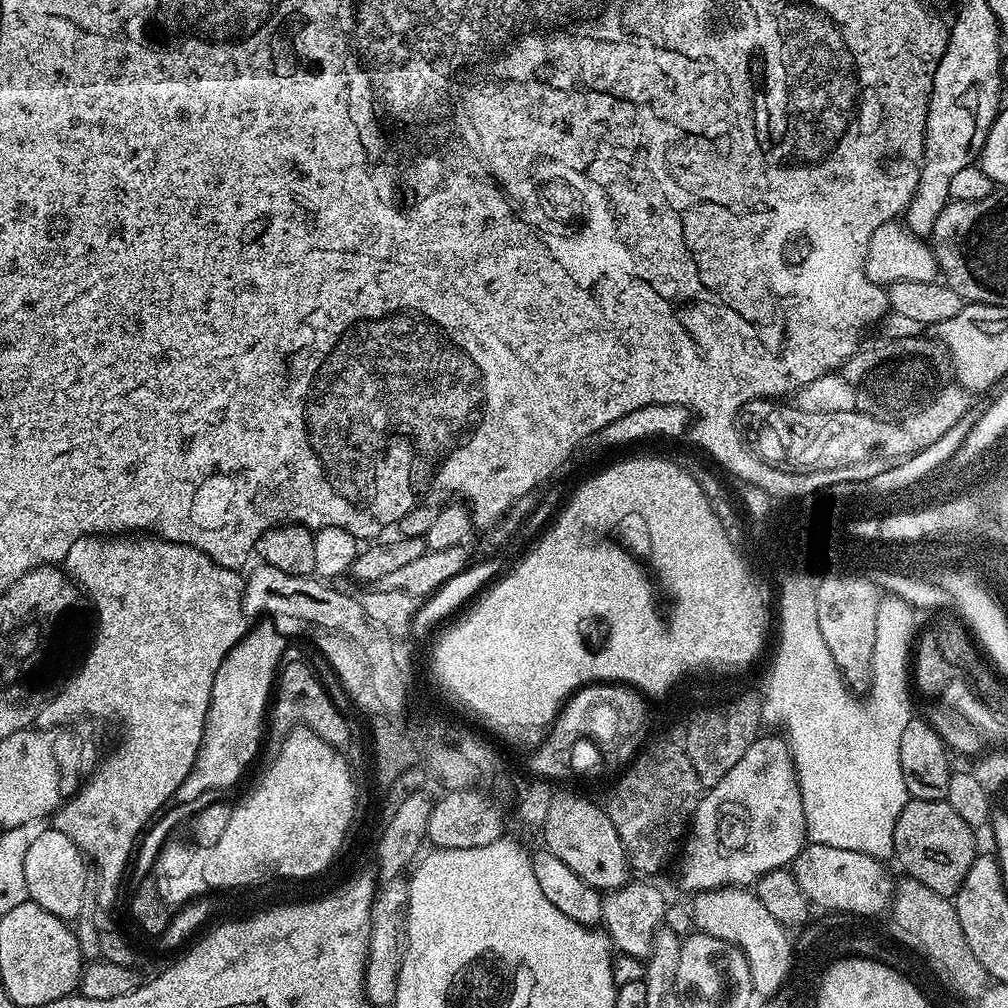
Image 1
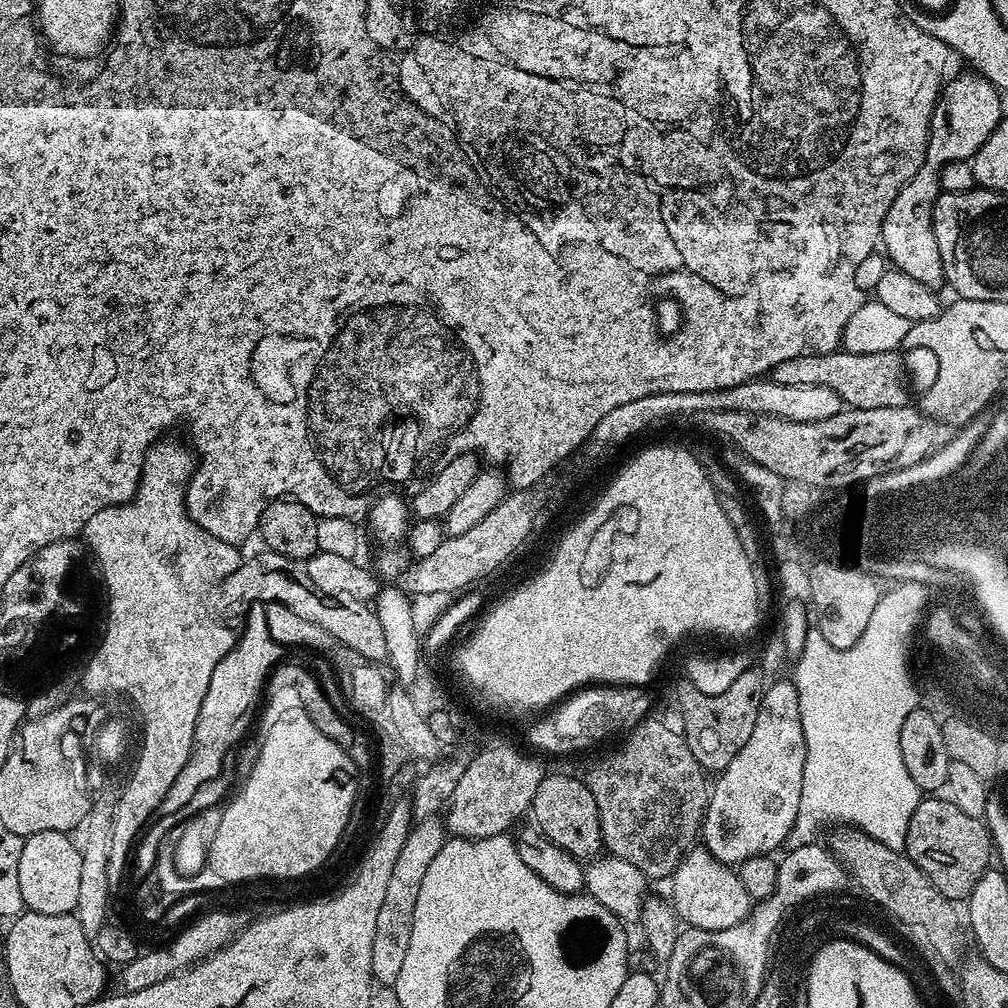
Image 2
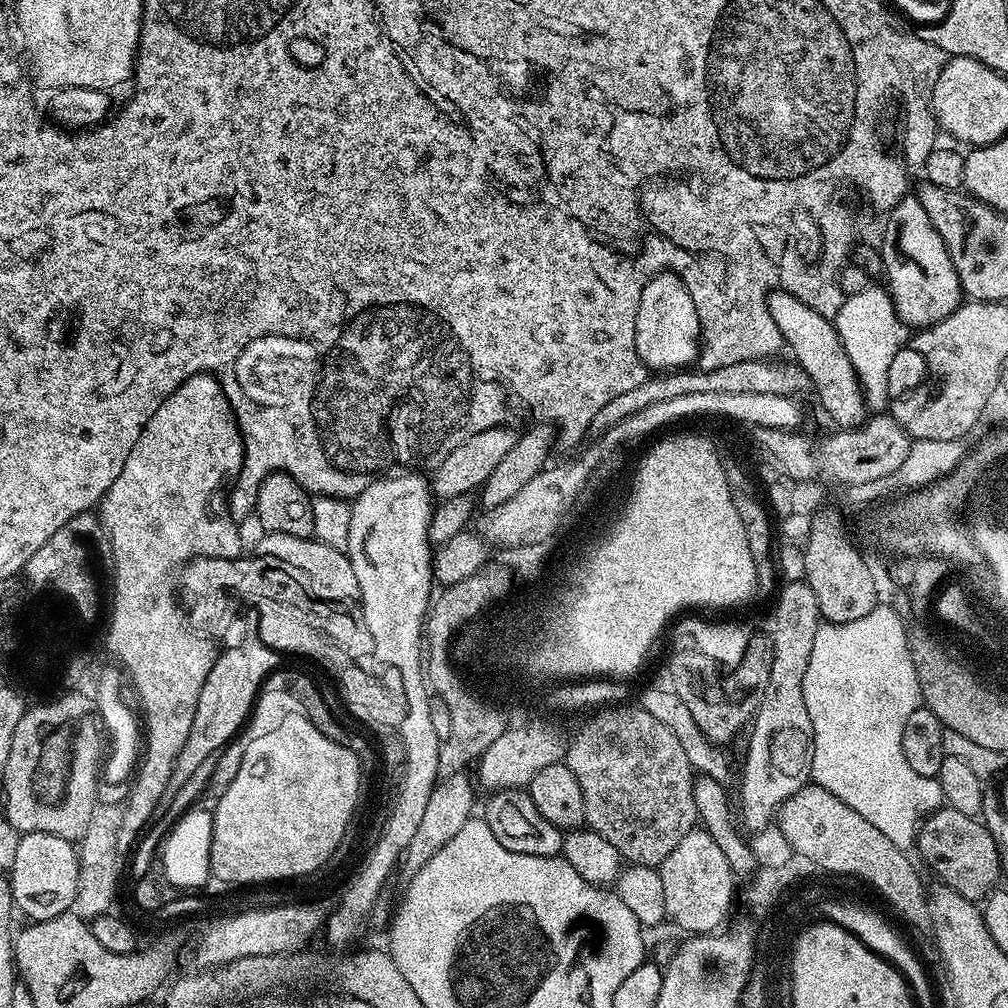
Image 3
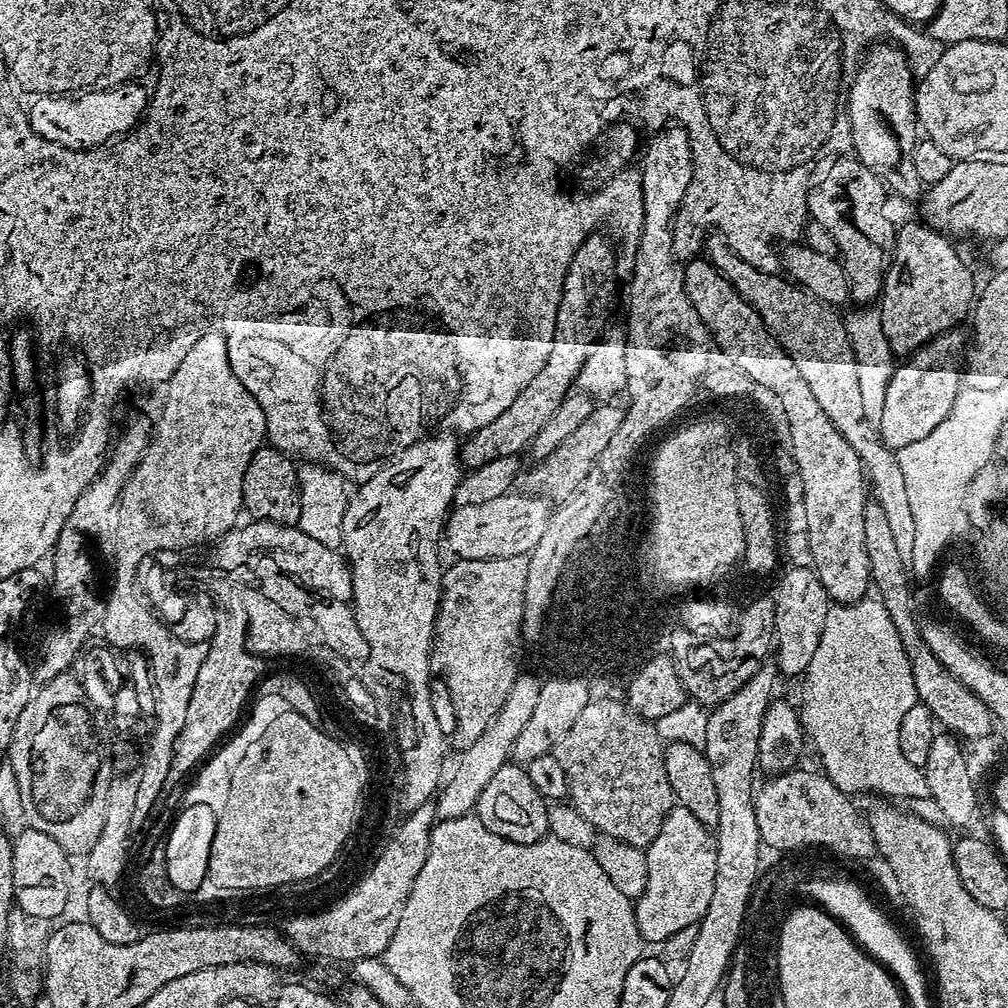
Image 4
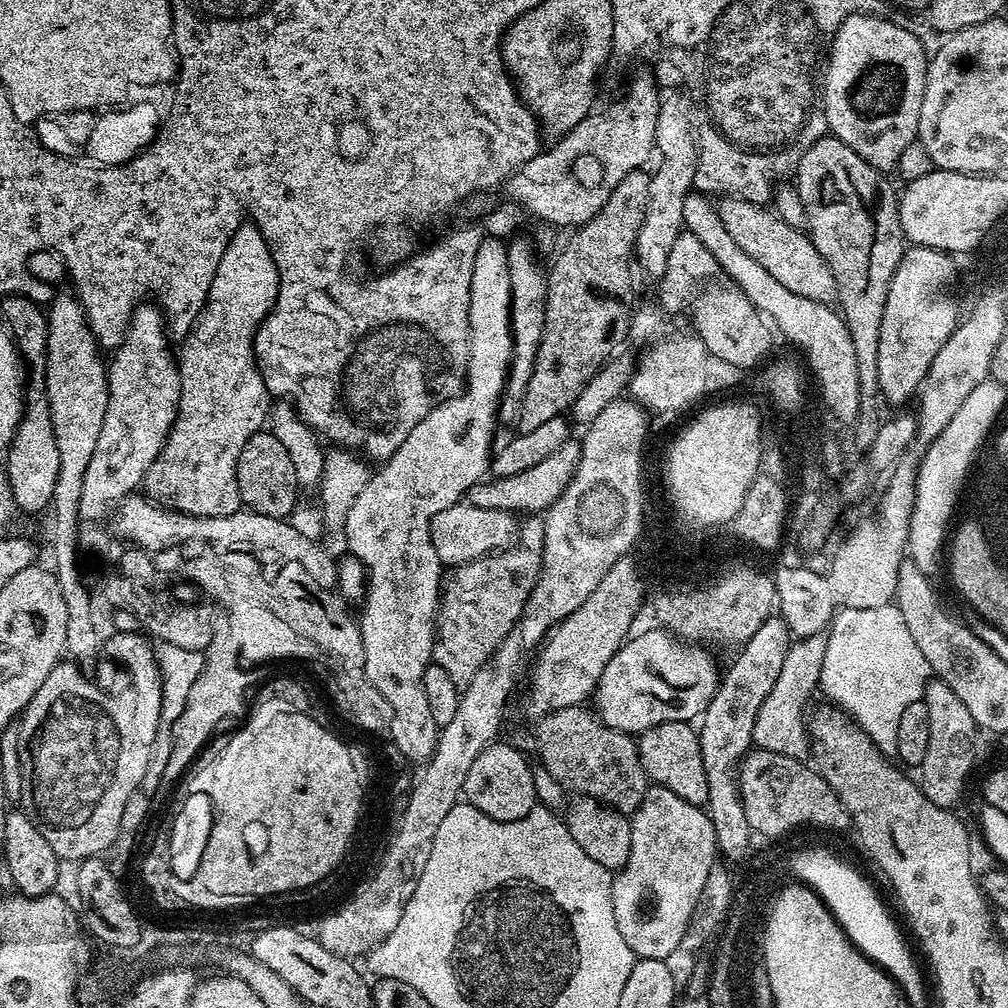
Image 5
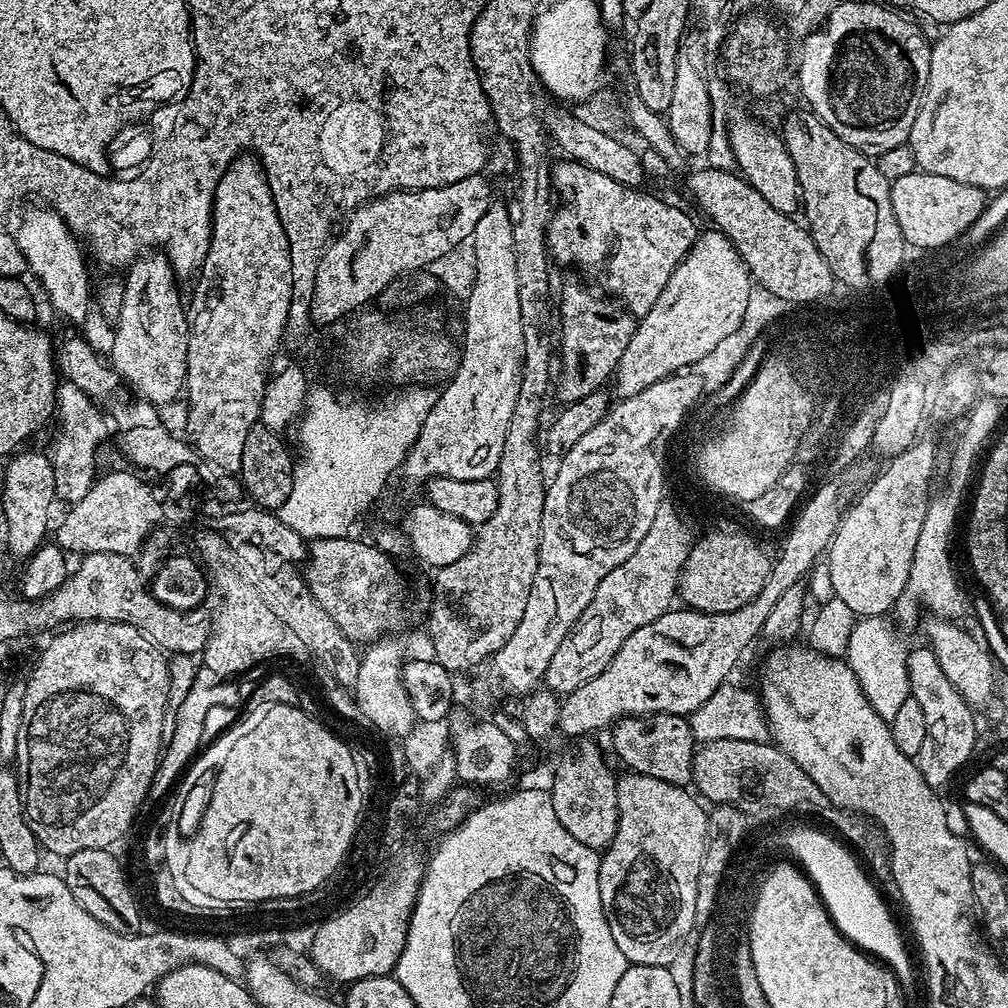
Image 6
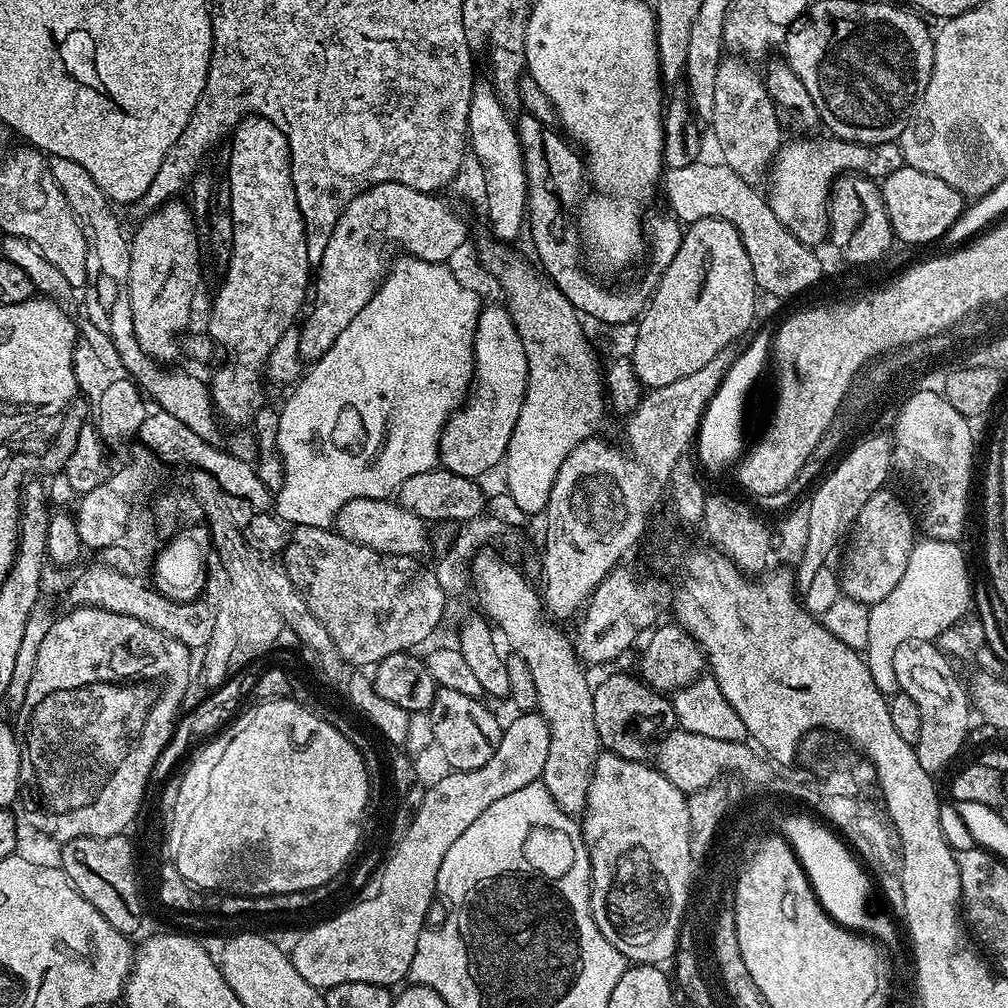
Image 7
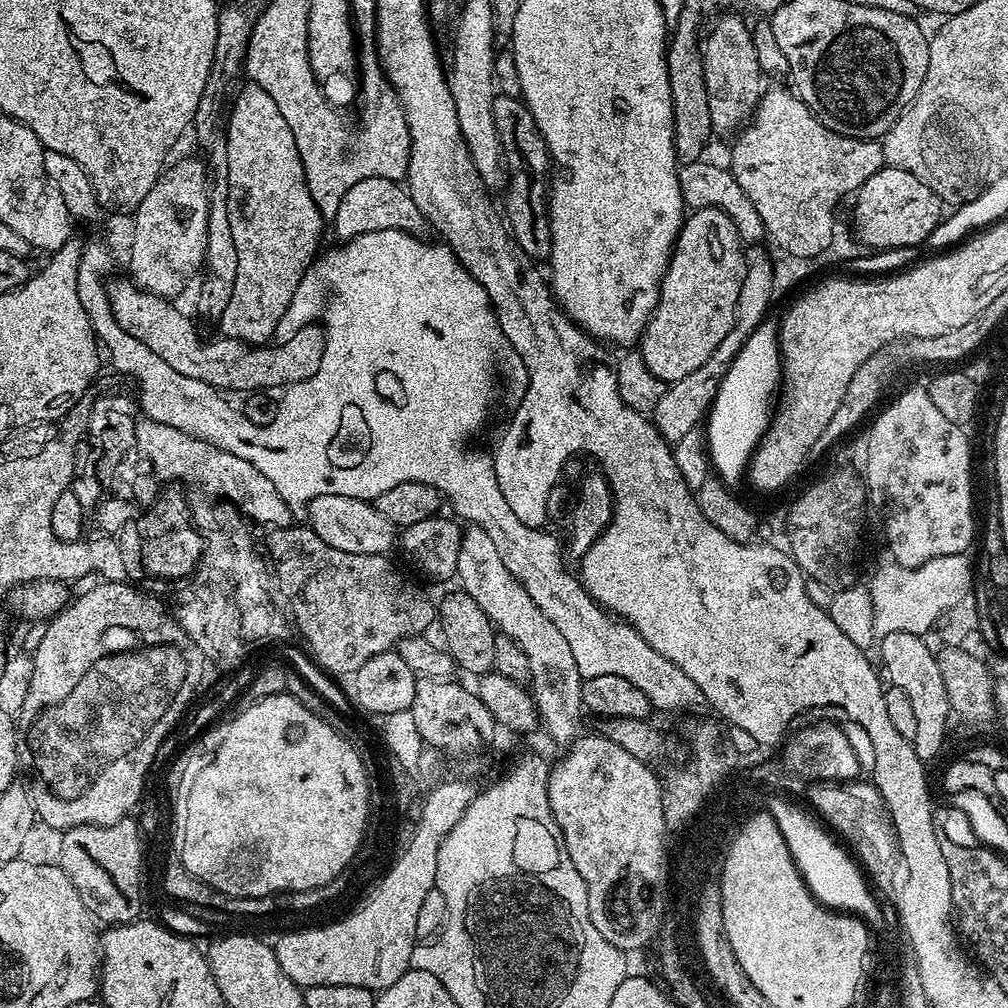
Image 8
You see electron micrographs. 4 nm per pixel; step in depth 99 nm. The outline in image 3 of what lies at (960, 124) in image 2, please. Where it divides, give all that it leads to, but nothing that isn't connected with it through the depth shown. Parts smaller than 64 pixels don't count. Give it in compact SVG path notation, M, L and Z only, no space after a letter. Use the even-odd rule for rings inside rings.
M905 194L887 213L884 241L878 244L884 261L886 289L892 298L897 316L909 329L919 330L946 318L962 303L958 270L950 262L950 254L934 230L934 222L926 215L922 202L914 194Z

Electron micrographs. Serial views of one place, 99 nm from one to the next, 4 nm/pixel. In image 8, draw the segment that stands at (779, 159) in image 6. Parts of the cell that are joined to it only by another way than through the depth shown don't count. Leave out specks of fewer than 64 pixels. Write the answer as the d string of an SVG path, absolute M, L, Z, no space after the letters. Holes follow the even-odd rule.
M732 14L723 15L726 17L717 22L702 46L703 76L706 78L711 124L717 133L739 129L755 112L764 88L764 73L757 62L751 27L740 17L728 15Z

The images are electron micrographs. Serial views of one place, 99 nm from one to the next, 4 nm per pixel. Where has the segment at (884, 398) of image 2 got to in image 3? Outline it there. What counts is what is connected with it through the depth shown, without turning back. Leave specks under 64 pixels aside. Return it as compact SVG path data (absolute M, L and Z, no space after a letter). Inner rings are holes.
M771 359L747 360L733 365L719 367L718 370L703 371L676 370L654 374L643 380L631 390L618 394L611 402L606 402L591 420L589 431L602 434L616 425L622 418L645 409L651 403L664 402L667 399L678 398L679 395L696 393L732 393L732 394L782 394L797 397L811 391L812 379L802 370L800 364L793 360L786 362L770 362ZM596 432L596 433L595 433Z

